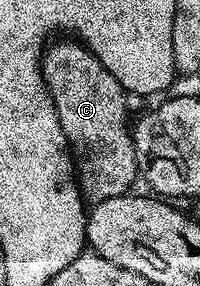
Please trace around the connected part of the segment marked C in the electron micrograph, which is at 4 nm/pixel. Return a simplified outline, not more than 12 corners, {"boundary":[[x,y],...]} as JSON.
{"boundary":[[78,41],[43,52],[84,200],[140,174],[128,92]]}

